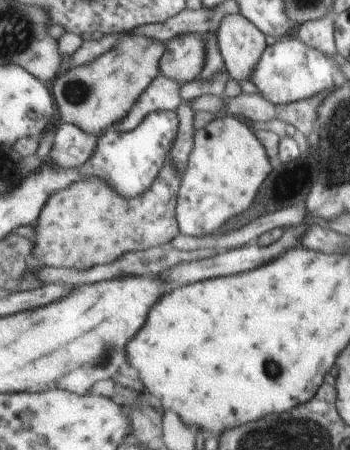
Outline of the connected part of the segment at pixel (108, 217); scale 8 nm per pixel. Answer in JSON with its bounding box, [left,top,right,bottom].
[33,147,180,271]

